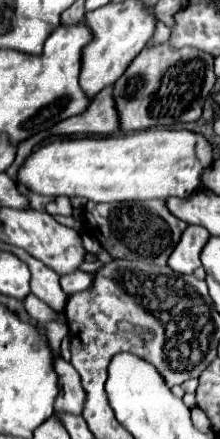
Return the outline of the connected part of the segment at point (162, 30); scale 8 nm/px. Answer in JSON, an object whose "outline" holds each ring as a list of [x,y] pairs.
{"outline":[[[158,20],[158,26],[156,26],[156,30],[154,30],[154,38],[150,38],[150,42],[146,44],[146,48],[158,46],[158,44],[166,44],[168,38],[170,38],[170,28],[168,28],[162,20]]]}

